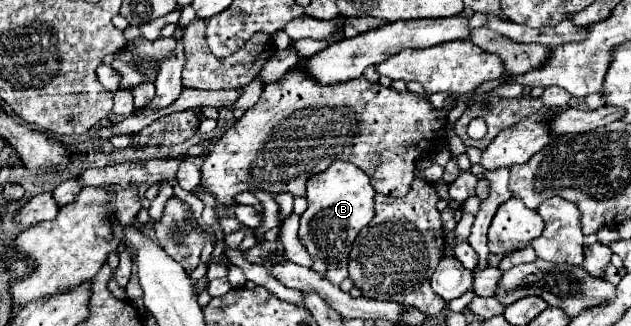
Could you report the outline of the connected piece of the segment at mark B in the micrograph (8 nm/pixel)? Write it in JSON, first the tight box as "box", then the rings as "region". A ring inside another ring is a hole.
{"box":[299,162,375,284],"region":[[[333,162],[323,174],[311,176],[307,180],[307,204],[309,204],[307,210],[301,214],[299,240],[305,246],[305,250],[309,252],[309,256],[319,258],[319,260],[323,260],[327,264],[325,278],[335,282],[335,284],[341,284],[347,278],[347,262],[349,262],[349,252],[351,252],[351,246],[355,242],[355,236],[373,218],[373,212],[375,212],[375,190],[369,184],[369,176],[361,168],[357,168],[351,162]]]}

